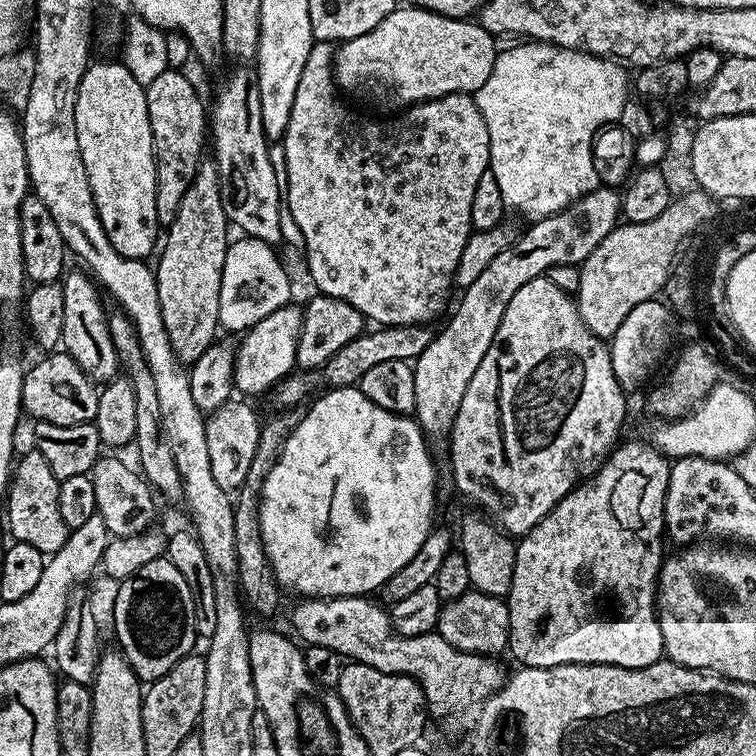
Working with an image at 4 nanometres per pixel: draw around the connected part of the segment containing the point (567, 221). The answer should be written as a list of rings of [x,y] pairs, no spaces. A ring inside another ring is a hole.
[[[615,187],[595,188],[593,192],[587,192],[585,196],[581,196],[560,212],[529,223],[528,229],[513,244],[508,244],[501,252],[487,257],[486,268],[475,276],[474,282],[460,292],[460,301],[457,302],[456,309],[454,309],[455,304],[451,309],[453,312],[448,325],[441,332],[437,331],[433,335],[426,350],[422,350],[422,354],[418,354],[418,358],[412,364],[416,403],[414,419],[429,441],[435,442],[443,436],[444,439],[451,437],[452,423],[458,414],[458,406],[462,406],[466,386],[470,386],[471,379],[474,378],[474,370],[478,370],[478,362],[486,358],[486,350],[490,350],[490,342],[494,342],[494,334],[502,322],[502,314],[506,314],[506,306],[510,306],[510,298],[514,298],[514,294],[518,294],[518,290],[522,290],[526,282],[551,273],[551,268],[556,268],[559,264],[573,264],[573,266],[583,264],[584,259],[594,250],[594,246],[598,246],[598,242],[602,242],[602,238],[606,238],[606,234],[610,234],[610,230],[615,228],[621,219],[621,199],[621,193]]]

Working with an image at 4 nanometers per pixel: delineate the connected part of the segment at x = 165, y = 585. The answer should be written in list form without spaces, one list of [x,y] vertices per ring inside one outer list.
[[[166,558],[146,562],[138,574],[119,581],[116,601],[112,604],[112,624],[116,627],[116,640],[119,651],[124,653],[128,665],[142,682],[157,680],[169,672],[179,660],[186,658],[198,643],[196,623],[194,622],[194,598],[190,594],[190,586],[186,586],[186,578],[182,578],[182,570],[174,566]]]

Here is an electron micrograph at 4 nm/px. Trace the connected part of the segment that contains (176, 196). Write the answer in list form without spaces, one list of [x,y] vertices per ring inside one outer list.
[[[180,70],[164,71],[162,74],[158,74],[146,87],[146,106],[150,114],[150,130],[152,131],[152,151],[156,153],[156,213],[158,214],[158,222],[161,226],[167,226],[174,222],[174,218],[178,214],[178,206],[182,206],[182,194],[186,194],[186,190],[192,184],[194,174],[198,170],[202,157],[205,155],[204,142],[206,146],[206,141],[210,136],[210,120],[207,115],[204,117],[204,104],[200,101],[200,96],[196,93],[195,86],[183,76],[184,74],[185,73]]]

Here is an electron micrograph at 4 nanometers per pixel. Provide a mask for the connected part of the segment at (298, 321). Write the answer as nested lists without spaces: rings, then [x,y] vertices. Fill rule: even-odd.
[[[289,302],[274,314],[266,314],[262,322],[243,333],[236,351],[236,364],[233,366],[233,385],[235,391],[245,392],[248,396],[260,396],[263,392],[271,393],[285,376],[293,375],[296,368],[298,338],[302,330],[303,307],[296,302]]]

